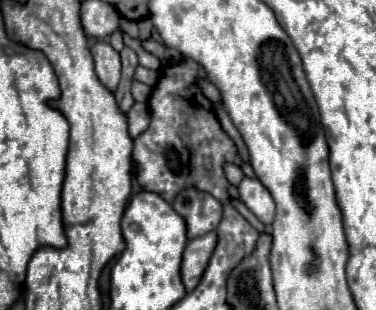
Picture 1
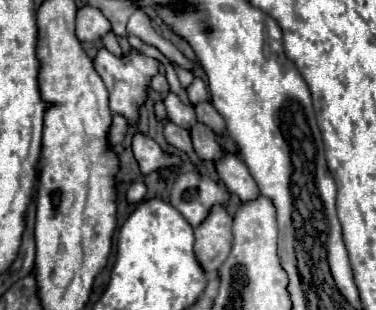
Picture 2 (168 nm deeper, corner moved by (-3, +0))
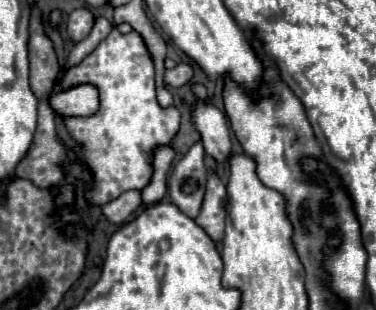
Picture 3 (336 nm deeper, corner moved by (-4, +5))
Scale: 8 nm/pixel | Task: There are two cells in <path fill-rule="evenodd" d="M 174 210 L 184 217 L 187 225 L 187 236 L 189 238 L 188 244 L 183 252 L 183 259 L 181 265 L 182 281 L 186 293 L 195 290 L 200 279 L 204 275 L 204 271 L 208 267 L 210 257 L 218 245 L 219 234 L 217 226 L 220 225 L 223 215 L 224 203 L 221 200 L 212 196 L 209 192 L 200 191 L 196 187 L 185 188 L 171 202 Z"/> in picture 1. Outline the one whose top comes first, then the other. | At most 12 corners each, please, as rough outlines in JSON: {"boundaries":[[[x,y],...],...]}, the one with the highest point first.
{"boundaries":[[[196,187],[171,205],[189,240],[217,230],[224,203]],[[218,231],[188,241],[181,265],[186,293],[200,283]]]}

